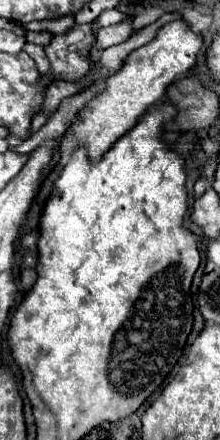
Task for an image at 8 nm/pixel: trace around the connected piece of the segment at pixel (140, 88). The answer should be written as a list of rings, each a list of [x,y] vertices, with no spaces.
[[[176,19],[160,27],[150,43],[128,55],[124,67],[108,79],[106,91],[102,91],[102,95],[98,95],[90,107],[82,109],[80,123],[74,125],[74,145],[84,143],[90,159],[100,159],[100,155],[104,155],[114,141],[136,125],[136,119],[140,119],[150,105],[160,103],[166,97],[166,89],[176,79],[194,67],[200,49],[202,37],[194,33],[184,19]]]

